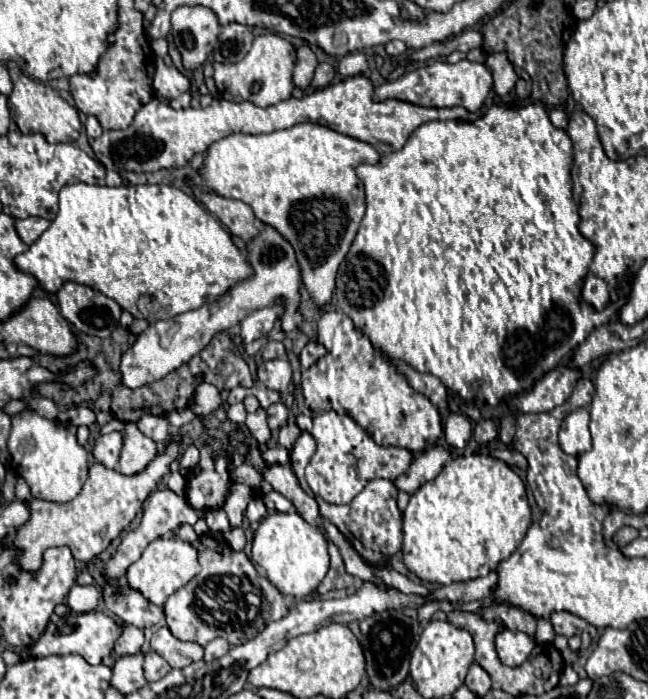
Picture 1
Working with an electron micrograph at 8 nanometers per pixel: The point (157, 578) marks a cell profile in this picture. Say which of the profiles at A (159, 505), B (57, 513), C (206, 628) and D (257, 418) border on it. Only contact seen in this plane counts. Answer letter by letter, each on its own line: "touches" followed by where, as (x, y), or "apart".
A: touches (145, 548)
B: apart
C: touches (191, 578)
D: apart

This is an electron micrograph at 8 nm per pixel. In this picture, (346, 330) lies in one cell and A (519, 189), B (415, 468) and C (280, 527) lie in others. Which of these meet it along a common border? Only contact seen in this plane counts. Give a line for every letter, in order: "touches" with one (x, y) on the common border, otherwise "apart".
A: touches (357, 327)
B: touches (424, 449)
C: apart

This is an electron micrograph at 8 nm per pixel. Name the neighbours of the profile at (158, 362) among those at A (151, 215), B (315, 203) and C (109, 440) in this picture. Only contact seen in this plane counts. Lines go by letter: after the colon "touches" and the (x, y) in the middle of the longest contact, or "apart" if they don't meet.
A: touches (214, 299)
B: touches (289, 243)
C: apart

